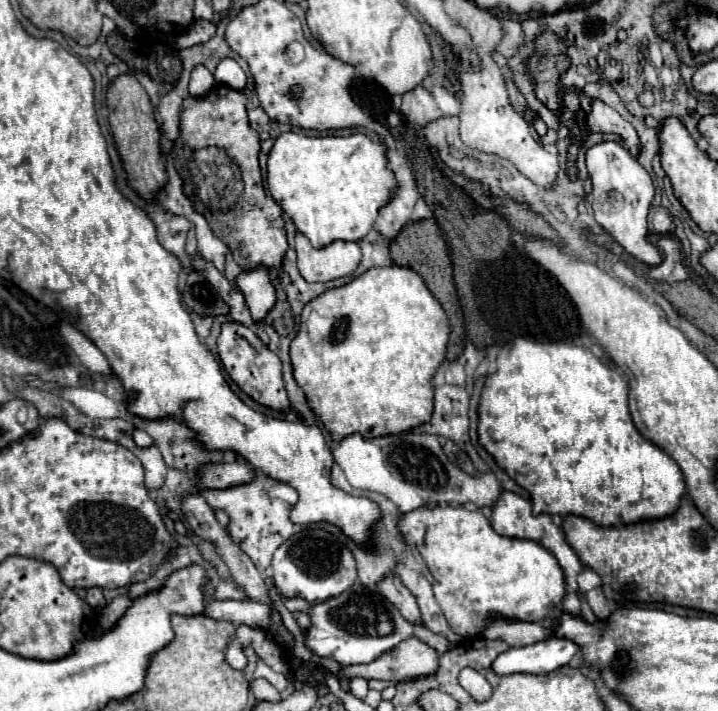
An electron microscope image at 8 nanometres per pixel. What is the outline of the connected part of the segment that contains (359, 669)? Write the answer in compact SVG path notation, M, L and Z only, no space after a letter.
M409 639L403 641L399 647L395 647L393 651L375 659L373 663L341 667L341 673L337 677L349 681L355 677L363 677L367 681L385 679L397 683L397 681L409 681L413 677L425 677L437 673L437 661L439 655L435 649L431 649L423 641Z

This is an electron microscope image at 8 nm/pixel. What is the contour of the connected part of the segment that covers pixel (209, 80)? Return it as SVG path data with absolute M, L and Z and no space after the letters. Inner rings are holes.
M197 65L191 73L189 81L189 95L203 97L213 87L215 79L213 73L203 65Z

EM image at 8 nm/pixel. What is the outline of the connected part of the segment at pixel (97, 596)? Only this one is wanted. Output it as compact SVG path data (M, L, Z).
M93 587L93 589L87 589L87 597L85 597L85 601L87 601L91 607L99 607L99 605L101 605L101 609L105 607L103 591L101 591L101 589L97 589L97 587Z

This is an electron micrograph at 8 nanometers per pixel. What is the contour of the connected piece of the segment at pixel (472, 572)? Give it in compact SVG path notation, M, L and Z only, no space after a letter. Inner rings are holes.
M423 505L415 511L401 515L399 531L403 541L417 547L435 581L447 589L445 599L439 599L439 603L445 609L443 613L449 627L461 637L473 637L483 633L491 619L543 623L545 619L555 615L555 609L565 595L565 577L557 559L535 541L497 535L479 509L467 511L459 505Z

